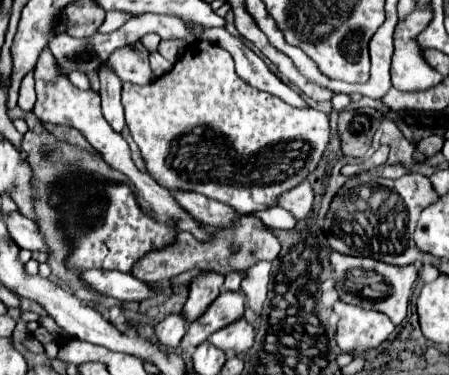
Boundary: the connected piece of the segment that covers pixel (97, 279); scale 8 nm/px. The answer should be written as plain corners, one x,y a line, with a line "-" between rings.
85,270
81,272
81,278
93,288
97,290
99,294
105,294
105,296
113,296
121,302
127,302
127,300
145,300
149,296
155,294
155,290
133,278
131,274
125,274
125,272
107,272
107,270

